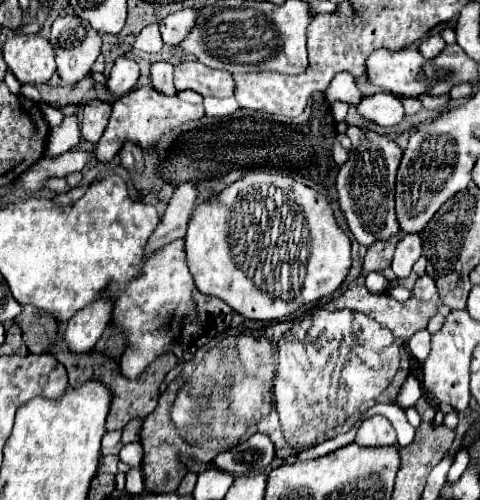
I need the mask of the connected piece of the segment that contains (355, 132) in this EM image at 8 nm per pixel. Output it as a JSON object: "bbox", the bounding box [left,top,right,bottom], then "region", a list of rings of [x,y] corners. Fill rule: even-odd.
{"bbox":[337,127,403,245],"region":[[[347,127],[345,133],[353,141],[353,147],[351,159],[339,169],[337,175],[339,205],[355,239],[361,245],[373,245],[375,241],[389,239],[399,231],[395,215],[395,175],[403,153],[395,141],[379,133],[365,133],[359,127]]]}

